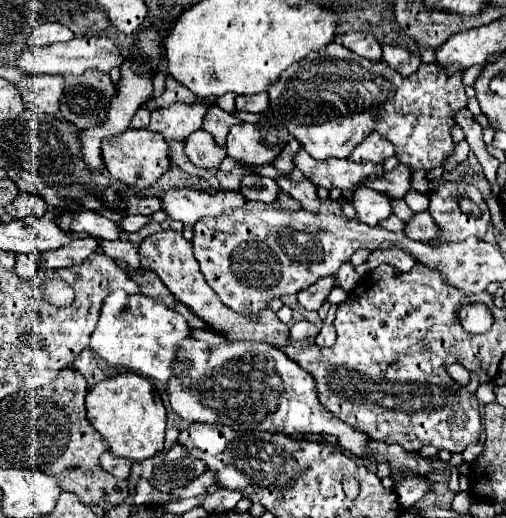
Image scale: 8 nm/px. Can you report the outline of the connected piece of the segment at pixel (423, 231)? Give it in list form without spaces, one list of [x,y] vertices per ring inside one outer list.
[[[429,211],[417,213],[411,221],[407,221],[407,229],[405,235],[417,241],[433,241],[437,237],[441,237],[441,229],[439,225],[433,221]]]

